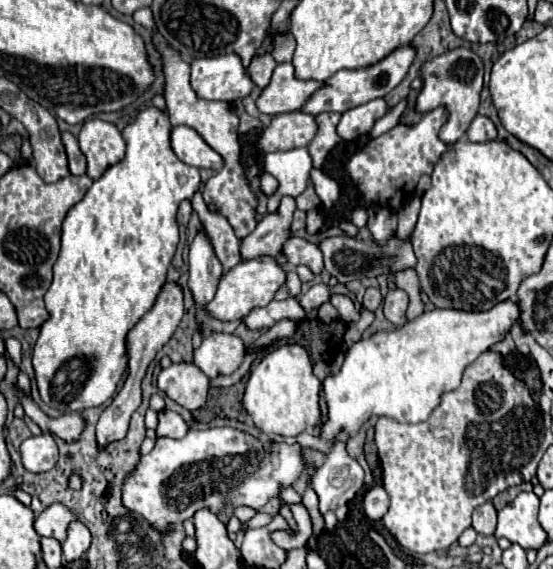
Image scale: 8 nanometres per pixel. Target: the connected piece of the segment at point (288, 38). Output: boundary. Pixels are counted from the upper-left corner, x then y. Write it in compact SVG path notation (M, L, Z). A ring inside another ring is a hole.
M286 33L286 35L278 35L276 41L274 41L274 61L276 63L284 63L284 61L292 61L292 55L294 55L294 47L296 47L296 41L292 37L292 33Z

